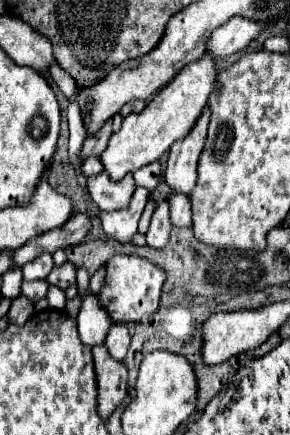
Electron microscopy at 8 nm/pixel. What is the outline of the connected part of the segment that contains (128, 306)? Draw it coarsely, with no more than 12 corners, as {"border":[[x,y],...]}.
{"border":[[136,256],[106,264],[100,302],[114,322],[158,310],[164,272]]}

